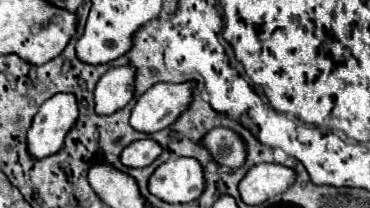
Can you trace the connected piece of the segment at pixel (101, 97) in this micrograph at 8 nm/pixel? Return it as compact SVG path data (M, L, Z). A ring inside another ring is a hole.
M120 66L108 70L94 90L96 112L114 114L116 110L124 108L134 96L134 82L136 82L134 66Z

